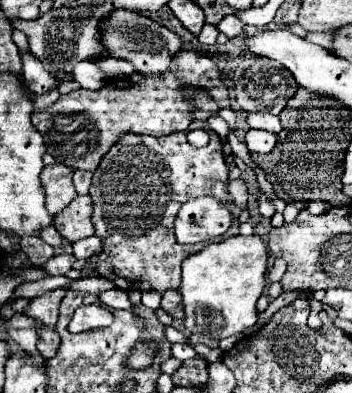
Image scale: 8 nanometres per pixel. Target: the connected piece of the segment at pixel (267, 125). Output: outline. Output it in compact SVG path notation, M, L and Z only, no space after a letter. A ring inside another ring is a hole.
M248 114L248 126L250 128L262 128L262 130L270 130L270 132L274 132L274 134L278 134L280 130L282 130L282 126L278 124L278 118L274 118L274 116L262 116L262 114Z

